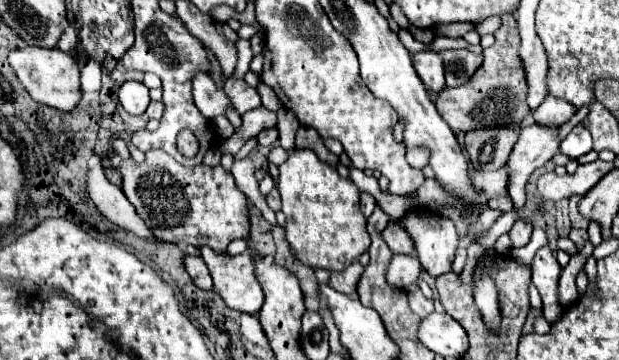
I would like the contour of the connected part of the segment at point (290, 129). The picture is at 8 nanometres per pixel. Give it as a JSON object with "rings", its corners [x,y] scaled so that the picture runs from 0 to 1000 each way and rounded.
{"rings":[[[460,297],[447,311],[447,358],[451,394],[460,417],[477,414],[477,378],[486,344],[480,325]]]}

